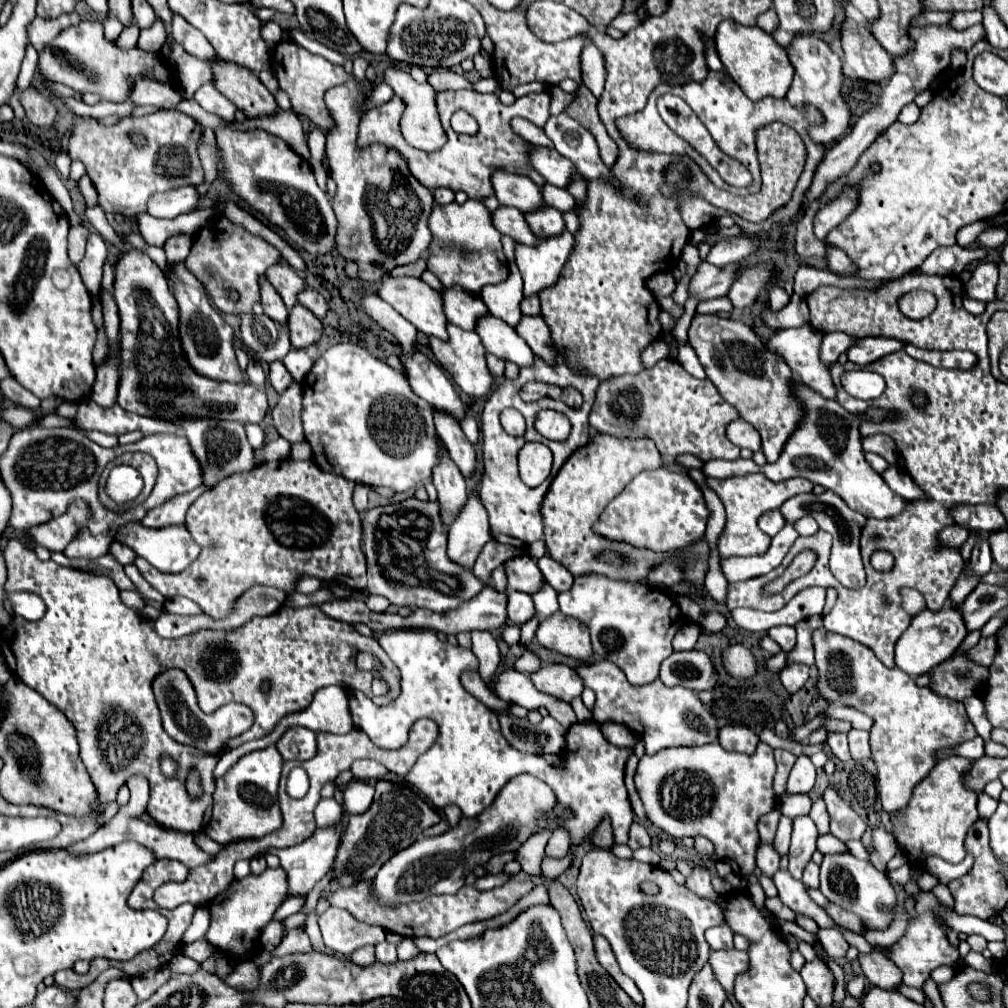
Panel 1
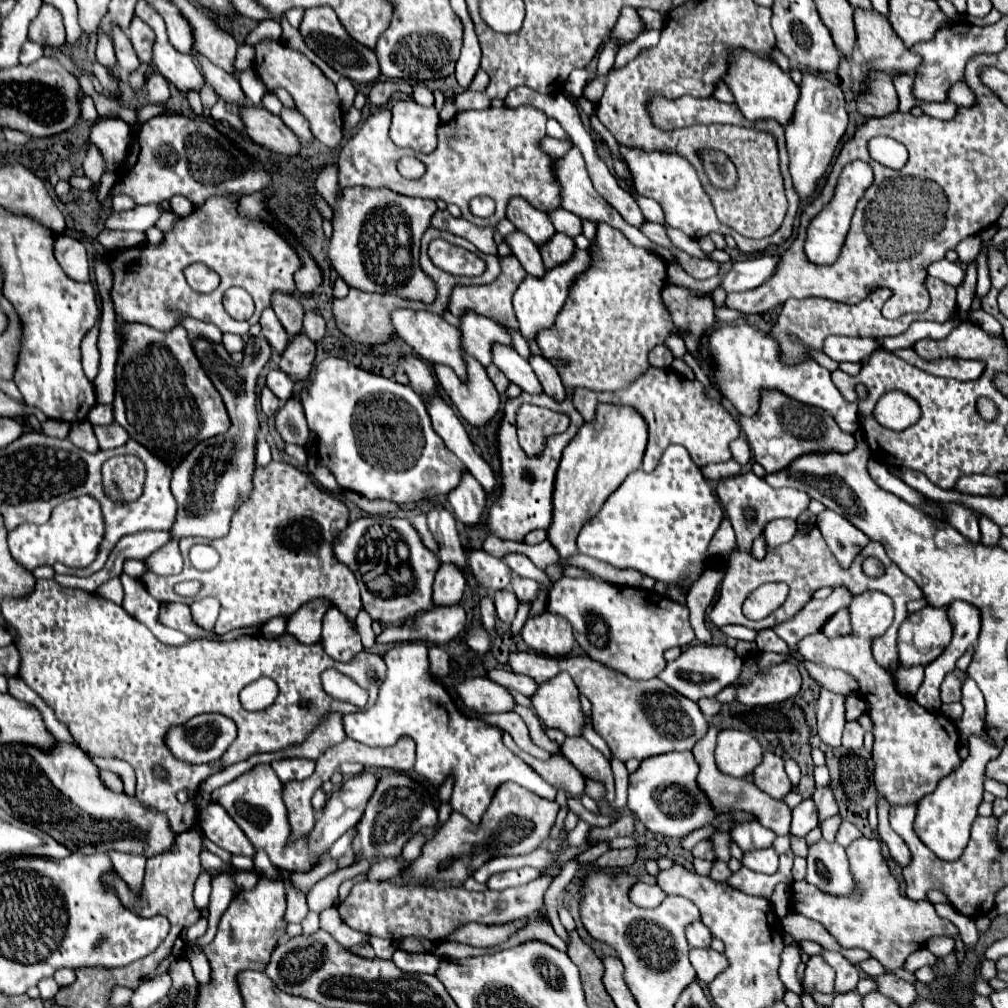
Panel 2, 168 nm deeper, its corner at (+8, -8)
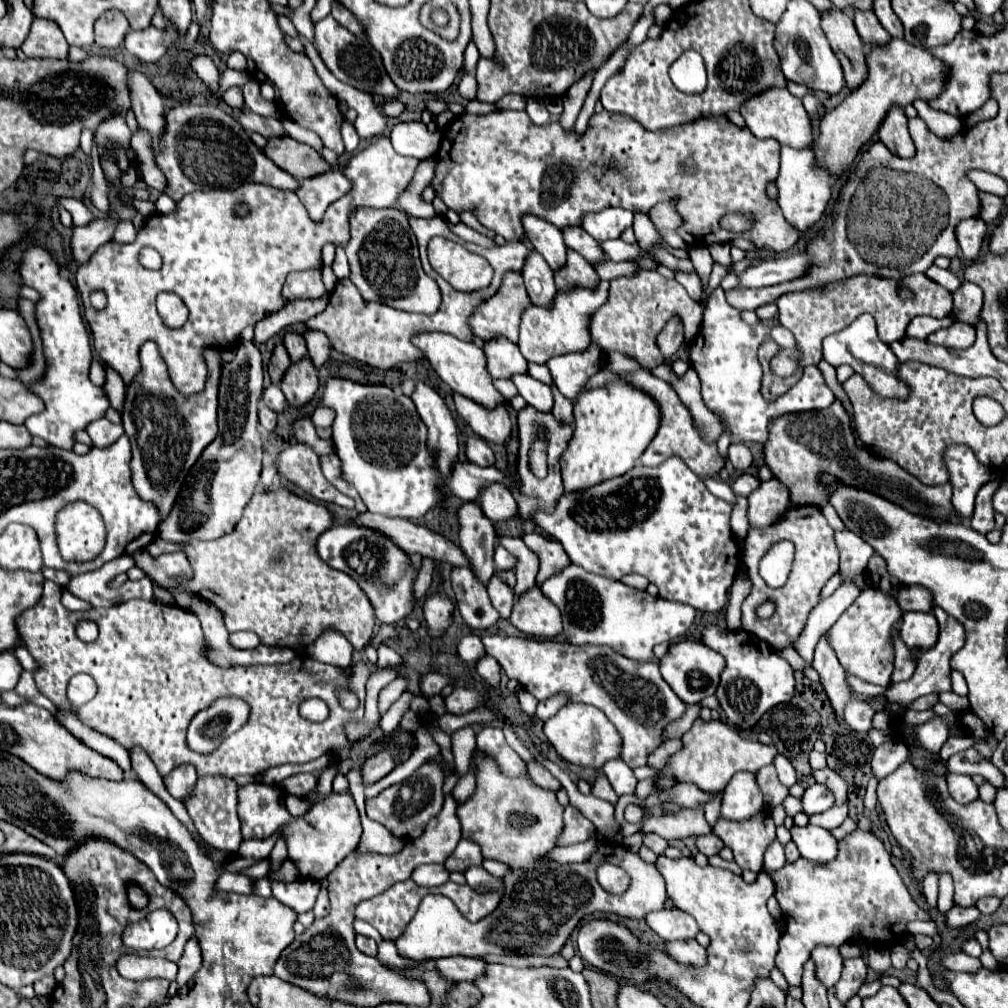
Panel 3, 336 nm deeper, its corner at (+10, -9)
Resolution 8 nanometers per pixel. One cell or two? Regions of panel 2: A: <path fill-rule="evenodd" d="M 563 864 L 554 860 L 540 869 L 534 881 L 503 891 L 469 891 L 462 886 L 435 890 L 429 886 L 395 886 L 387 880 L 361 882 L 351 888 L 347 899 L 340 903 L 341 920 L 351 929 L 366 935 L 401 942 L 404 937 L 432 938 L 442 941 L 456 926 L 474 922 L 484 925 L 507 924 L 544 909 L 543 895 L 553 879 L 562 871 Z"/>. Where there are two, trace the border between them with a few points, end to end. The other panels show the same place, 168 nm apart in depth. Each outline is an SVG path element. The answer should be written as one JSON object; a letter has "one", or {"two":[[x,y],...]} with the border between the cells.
{"A":"one"}

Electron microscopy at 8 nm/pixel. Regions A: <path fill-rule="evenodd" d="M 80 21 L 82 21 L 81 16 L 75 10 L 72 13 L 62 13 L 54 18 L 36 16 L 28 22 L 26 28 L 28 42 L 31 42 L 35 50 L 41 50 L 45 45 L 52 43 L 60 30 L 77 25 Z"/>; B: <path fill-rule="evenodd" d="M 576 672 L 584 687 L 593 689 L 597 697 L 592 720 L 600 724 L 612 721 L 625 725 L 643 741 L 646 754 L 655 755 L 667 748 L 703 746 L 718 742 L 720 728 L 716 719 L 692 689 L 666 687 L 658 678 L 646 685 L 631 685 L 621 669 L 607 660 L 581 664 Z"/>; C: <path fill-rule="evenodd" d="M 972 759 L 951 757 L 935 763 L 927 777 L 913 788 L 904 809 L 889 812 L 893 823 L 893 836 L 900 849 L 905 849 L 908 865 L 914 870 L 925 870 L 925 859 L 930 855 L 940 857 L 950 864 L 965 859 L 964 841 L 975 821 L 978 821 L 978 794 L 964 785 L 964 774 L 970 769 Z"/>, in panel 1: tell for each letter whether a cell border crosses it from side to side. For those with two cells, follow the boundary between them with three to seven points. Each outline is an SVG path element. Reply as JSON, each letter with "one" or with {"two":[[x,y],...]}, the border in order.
{"A":"one","B":"one","C":"one"}

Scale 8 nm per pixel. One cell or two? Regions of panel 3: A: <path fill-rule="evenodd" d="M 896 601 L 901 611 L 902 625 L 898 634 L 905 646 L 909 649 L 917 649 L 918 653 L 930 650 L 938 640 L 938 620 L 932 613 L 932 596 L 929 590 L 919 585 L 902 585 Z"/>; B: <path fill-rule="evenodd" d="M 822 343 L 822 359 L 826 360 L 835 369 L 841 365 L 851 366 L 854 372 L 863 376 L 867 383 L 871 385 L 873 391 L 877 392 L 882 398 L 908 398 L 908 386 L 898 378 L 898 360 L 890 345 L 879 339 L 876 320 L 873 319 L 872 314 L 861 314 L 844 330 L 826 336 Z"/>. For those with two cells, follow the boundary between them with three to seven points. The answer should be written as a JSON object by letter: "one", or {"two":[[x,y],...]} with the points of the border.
{"A":{"two":[[931,611],[909,610],[901,612]]},"B":"one"}

